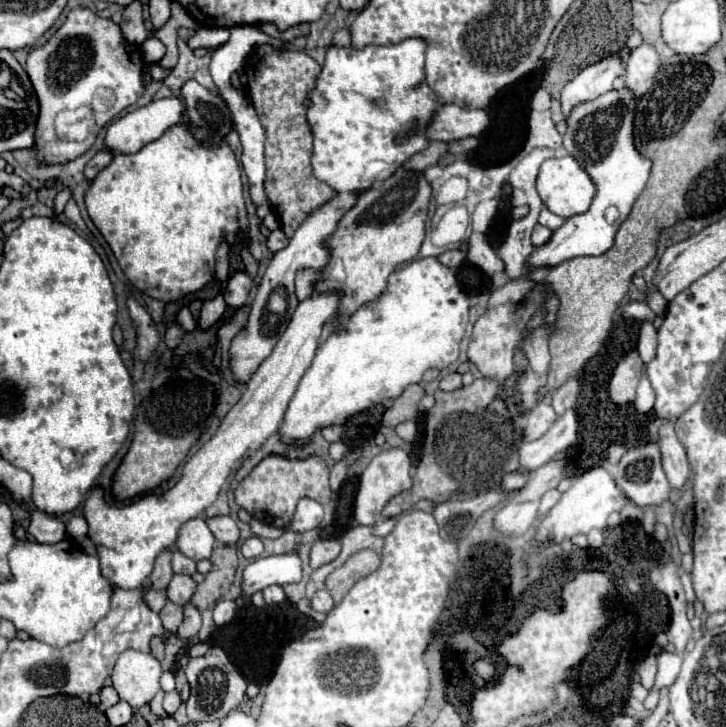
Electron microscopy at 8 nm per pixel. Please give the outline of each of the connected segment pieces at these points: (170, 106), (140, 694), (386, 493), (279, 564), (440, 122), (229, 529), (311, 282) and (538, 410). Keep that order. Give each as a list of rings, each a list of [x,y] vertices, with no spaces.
[[[169,96],[169,98],[157,98],[153,102],[149,102],[147,106],[143,108],[137,108],[133,112],[129,112],[127,116],[115,120],[109,130],[107,130],[107,136],[105,136],[105,146],[115,152],[115,154],[133,154],[133,152],[139,152],[145,144],[161,138],[171,126],[183,122],[185,118],[185,104],[181,98],[177,96]]]
[[[125,650],[113,670],[113,688],[119,698],[125,700],[133,710],[143,708],[153,700],[161,688],[161,664],[151,656],[137,650]]]
[[[391,448],[391,450],[383,450],[381,454],[377,454],[361,474],[359,492],[355,496],[355,514],[353,514],[355,522],[363,526],[371,526],[381,516],[385,504],[395,494],[411,490],[411,468],[413,468],[411,458],[403,448]]]
[[[291,550],[285,554],[257,558],[243,572],[243,592],[253,594],[271,584],[295,584],[301,582],[301,556],[299,550]]]
[[[443,104],[435,114],[427,130],[427,136],[429,140],[453,142],[469,136],[479,136],[483,134],[483,130],[487,130],[487,126],[489,126],[489,114],[485,110],[461,108],[457,104]]]
[[[217,516],[217,518],[207,518],[207,524],[213,532],[213,536],[223,542],[223,544],[235,544],[241,538],[239,526],[231,516]]]
[[[301,270],[301,272],[297,272],[297,278],[295,278],[297,298],[299,300],[309,298],[315,292],[315,284],[319,282],[319,278],[321,278],[321,272],[317,272],[317,270]]]
[[[539,402],[527,416],[527,426],[525,426],[525,440],[537,440],[541,438],[557,420],[555,410],[551,408],[549,402]]]

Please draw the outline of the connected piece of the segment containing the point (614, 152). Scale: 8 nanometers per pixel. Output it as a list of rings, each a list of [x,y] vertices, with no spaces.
[[[627,88],[609,90],[591,102],[583,102],[583,106],[575,106],[567,116],[563,148],[587,170],[597,192],[587,212],[567,218],[545,246],[535,248],[529,258],[531,268],[553,268],[575,256],[599,256],[613,246],[613,238],[631,212],[635,198],[645,188],[651,170],[651,160],[635,150],[633,120],[637,102],[639,98]]]

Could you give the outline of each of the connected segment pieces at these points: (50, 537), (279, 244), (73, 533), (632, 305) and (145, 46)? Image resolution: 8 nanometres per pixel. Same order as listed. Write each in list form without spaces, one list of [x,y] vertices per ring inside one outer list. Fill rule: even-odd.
[[[19,502],[19,506],[25,508],[31,514],[31,524],[29,524],[27,532],[37,542],[41,542],[41,544],[57,544],[57,542],[61,542],[65,538],[65,524],[59,518],[49,516],[45,512],[39,512],[27,502]]]
[[[273,230],[273,232],[271,232],[271,236],[267,238],[267,246],[269,246],[269,250],[271,250],[271,252],[283,250],[283,248],[287,246],[287,242],[289,242],[289,238],[287,238],[281,230]]]
[[[73,516],[67,522],[67,536],[71,540],[77,540],[77,542],[81,542],[87,536],[87,522],[83,516]]]
[[[631,301],[626,304],[622,313],[623,318],[638,318],[642,321],[653,321],[656,314],[647,306],[646,302]]]
[[[145,40],[141,44],[141,50],[143,50],[147,62],[159,62],[165,56],[165,46],[161,40]]]

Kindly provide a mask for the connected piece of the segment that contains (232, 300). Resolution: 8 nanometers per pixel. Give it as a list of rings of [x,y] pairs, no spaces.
[[[235,272],[229,282],[227,282],[227,290],[225,290],[225,302],[231,308],[241,308],[247,298],[249,298],[249,290],[253,286],[252,279],[245,272]]]

